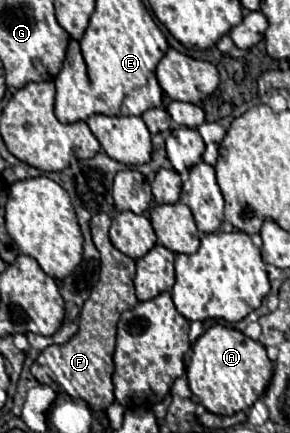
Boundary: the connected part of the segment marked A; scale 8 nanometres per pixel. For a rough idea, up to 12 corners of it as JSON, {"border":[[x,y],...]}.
{"border":[[216,324],[194,344],[192,394],[212,414],[266,390],[266,348]]}

